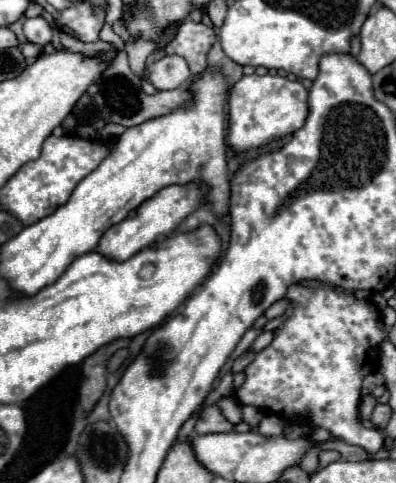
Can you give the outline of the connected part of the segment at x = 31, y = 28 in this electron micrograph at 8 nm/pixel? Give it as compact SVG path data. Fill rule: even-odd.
M28 18L24 22L24 34L28 38L28 42L38 44L38 46L46 46L52 42L52 28L48 26L48 22L44 18Z

